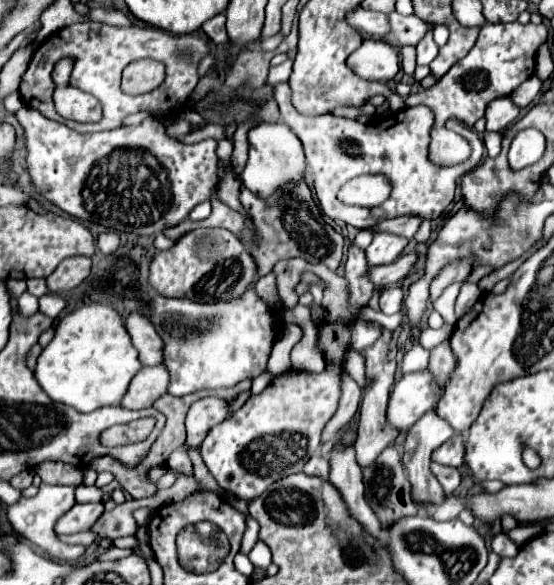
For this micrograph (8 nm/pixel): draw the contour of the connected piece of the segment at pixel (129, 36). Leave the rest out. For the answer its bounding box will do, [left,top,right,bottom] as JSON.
[20,21,210,133]

